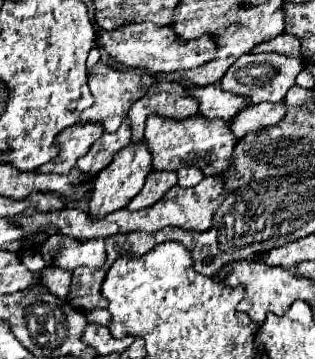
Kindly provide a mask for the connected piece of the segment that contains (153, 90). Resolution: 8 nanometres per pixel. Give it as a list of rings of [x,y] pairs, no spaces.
[[[157,75],[157,79],[157,85],[151,85],[147,95],[135,101],[135,105],[129,109],[127,117],[133,131],[133,141],[143,139],[145,119],[151,113],[185,119],[199,111],[199,101],[195,101],[195,97],[189,95],[189,87],[185,87],[181,81],[169,81],[161,75]]]

